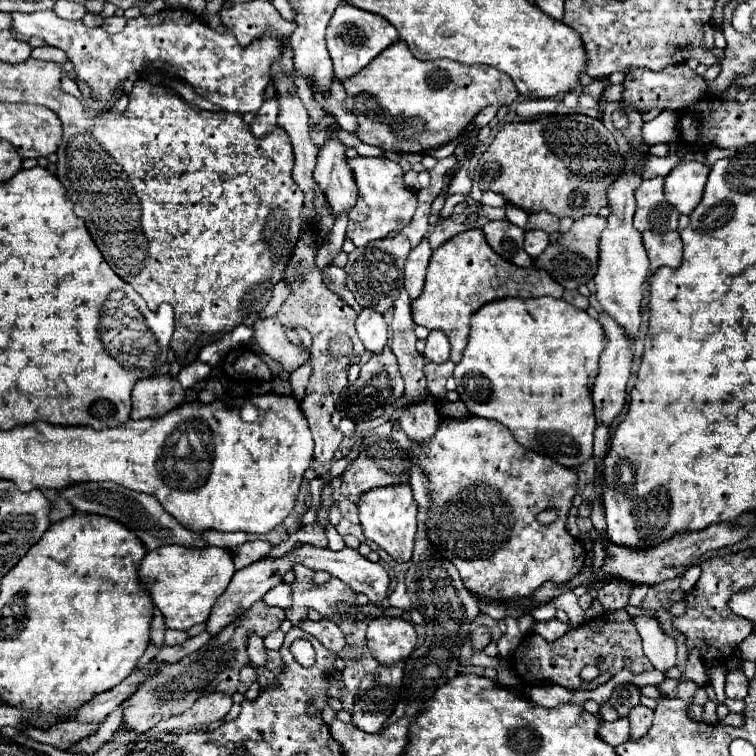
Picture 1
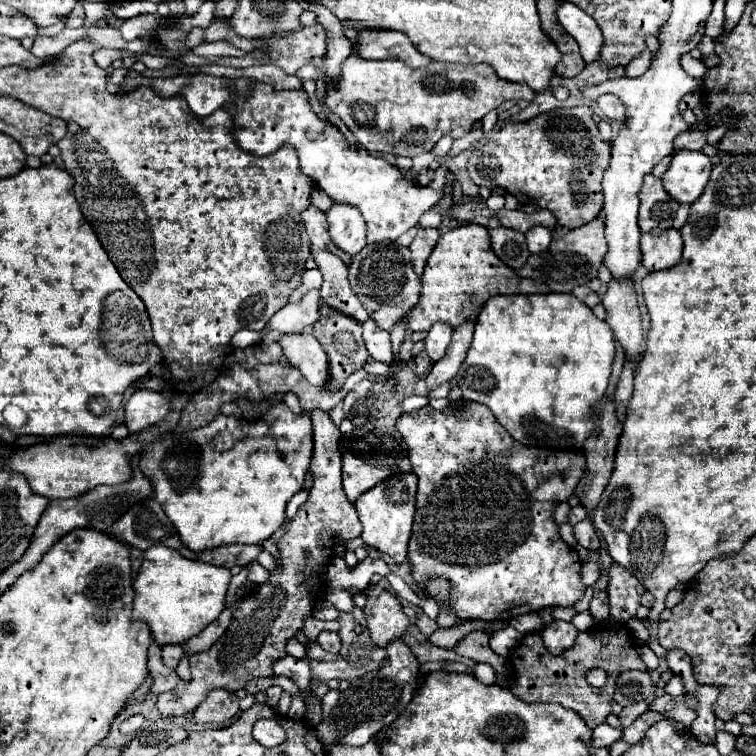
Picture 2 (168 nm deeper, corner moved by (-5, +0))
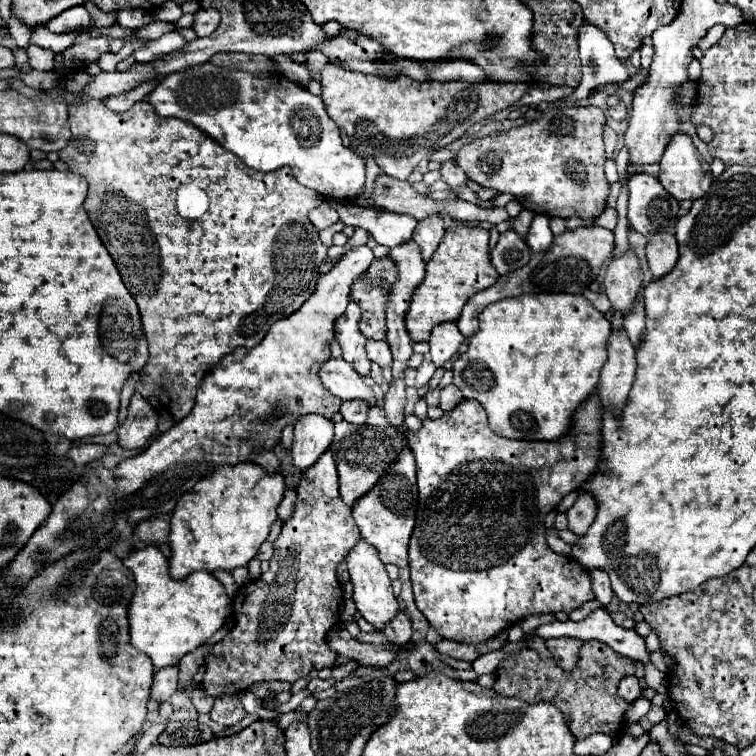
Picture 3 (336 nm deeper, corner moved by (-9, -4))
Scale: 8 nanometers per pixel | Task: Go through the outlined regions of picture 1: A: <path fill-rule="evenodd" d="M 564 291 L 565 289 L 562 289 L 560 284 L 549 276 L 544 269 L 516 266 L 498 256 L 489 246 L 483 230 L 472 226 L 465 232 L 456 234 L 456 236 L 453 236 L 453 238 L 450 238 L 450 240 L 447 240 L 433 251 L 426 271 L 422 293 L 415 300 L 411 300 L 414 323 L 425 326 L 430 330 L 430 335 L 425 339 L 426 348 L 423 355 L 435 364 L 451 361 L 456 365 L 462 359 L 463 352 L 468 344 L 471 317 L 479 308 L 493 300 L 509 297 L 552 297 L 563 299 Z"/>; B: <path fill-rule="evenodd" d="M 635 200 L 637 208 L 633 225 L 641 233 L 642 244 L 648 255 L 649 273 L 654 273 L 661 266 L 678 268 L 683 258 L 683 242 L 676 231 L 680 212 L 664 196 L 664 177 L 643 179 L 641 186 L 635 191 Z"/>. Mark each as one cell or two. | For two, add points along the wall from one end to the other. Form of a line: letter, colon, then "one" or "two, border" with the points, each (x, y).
A: two, border (430, 331), (432, 329), (439, 329), (447, 337), (450, 344), (449, 360)
B: two, border (675, 231), (670, 230), (657, 233), (644, 230), (641, 233)

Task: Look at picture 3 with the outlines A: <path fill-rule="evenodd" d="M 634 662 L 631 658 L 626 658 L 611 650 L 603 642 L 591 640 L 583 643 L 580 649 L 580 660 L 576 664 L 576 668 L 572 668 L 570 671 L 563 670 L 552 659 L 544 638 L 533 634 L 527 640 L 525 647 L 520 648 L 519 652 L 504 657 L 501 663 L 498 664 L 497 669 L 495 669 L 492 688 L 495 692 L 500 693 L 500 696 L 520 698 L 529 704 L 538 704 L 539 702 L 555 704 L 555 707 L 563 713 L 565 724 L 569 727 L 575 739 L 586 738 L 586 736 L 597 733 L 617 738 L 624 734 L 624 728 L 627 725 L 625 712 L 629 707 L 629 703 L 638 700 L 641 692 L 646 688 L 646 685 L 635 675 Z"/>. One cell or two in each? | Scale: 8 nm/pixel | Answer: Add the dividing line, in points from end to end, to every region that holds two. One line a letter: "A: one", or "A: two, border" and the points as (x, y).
A: two, border (634, 675), (625, 675), (617, 684), (617, 693), (628, 703)

